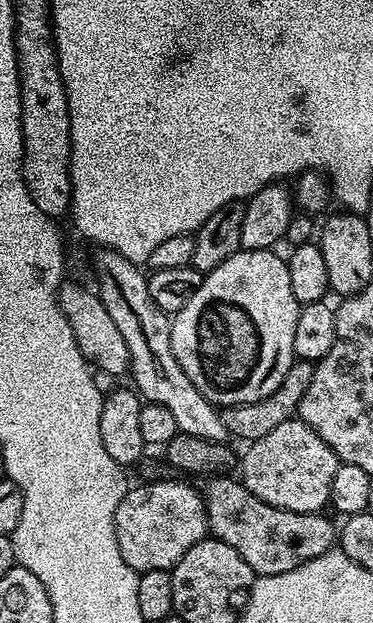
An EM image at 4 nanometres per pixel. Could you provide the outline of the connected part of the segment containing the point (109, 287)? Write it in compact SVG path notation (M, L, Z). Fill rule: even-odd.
M107 248L94 250L92 254L92 270L96 273L96 285L94 286L106 311L109 312L111 319L122 332L123 339L126 340L126 347L129 349L131 358L130 378L136 381L134 386L141 399L144 402L162 404L162 408L167 408L173 414L175 422L178 423L181 434L202 436L202 440L227 443L230 435L221 411L213 406L210 400L206 400L206 396L202 396L198 392L198 388L194 388L194 384L190 384L190 376L186 376L186 372L182 372L182 364L178 364L178 360L174 356L170 344L172 324L169 315L165 314L162 308L158 308L158 304L154 304L154 300L150 300L145 271L140 271L143 269L137 263L126 260L118 252Z

